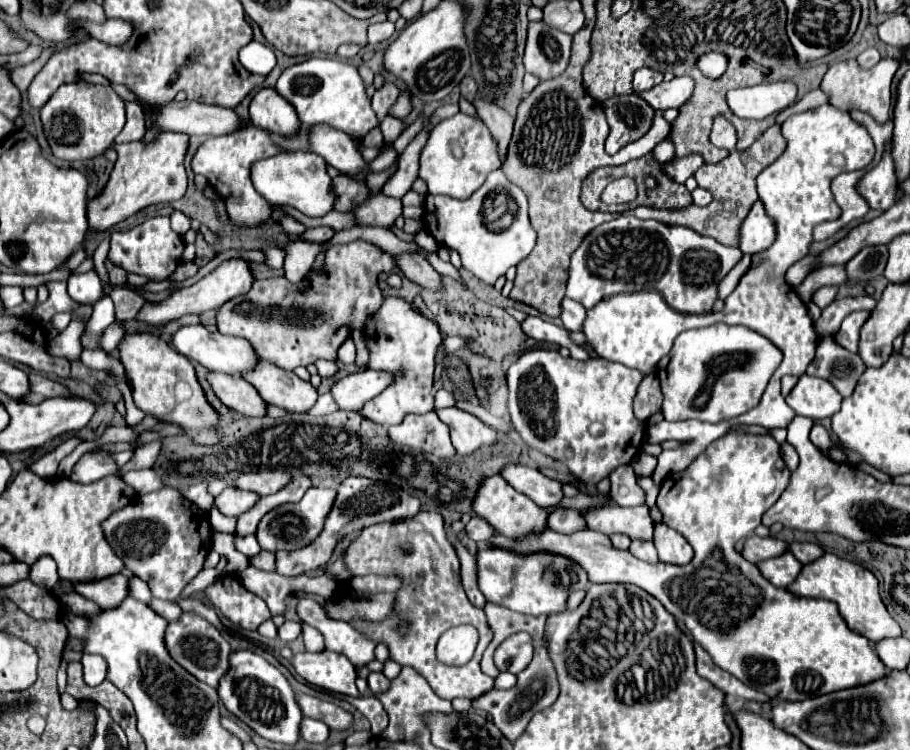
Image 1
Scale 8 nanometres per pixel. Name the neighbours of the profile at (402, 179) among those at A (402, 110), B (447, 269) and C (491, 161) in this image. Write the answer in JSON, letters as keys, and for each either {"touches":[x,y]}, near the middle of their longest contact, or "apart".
{"A":"apart","B":"apart","C":{"touches":[419,152]}}

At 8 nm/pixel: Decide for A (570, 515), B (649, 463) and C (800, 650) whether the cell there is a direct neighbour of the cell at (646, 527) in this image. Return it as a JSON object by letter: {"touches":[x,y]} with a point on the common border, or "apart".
{"A":{"touches":[584,519]},"B":"apart","C":{"touches":[599,531]}}

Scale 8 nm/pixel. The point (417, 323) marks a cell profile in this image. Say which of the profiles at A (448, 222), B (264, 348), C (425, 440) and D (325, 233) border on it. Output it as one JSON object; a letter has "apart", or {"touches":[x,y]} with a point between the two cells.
{"A":"apart","B":{"touches":[373,314]},"C":{"touches":[409,414]},"D":"apart"}

